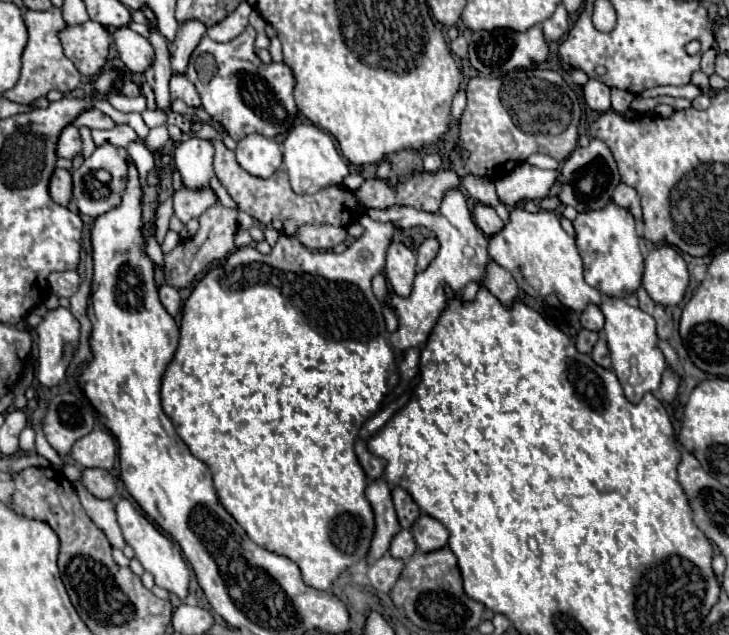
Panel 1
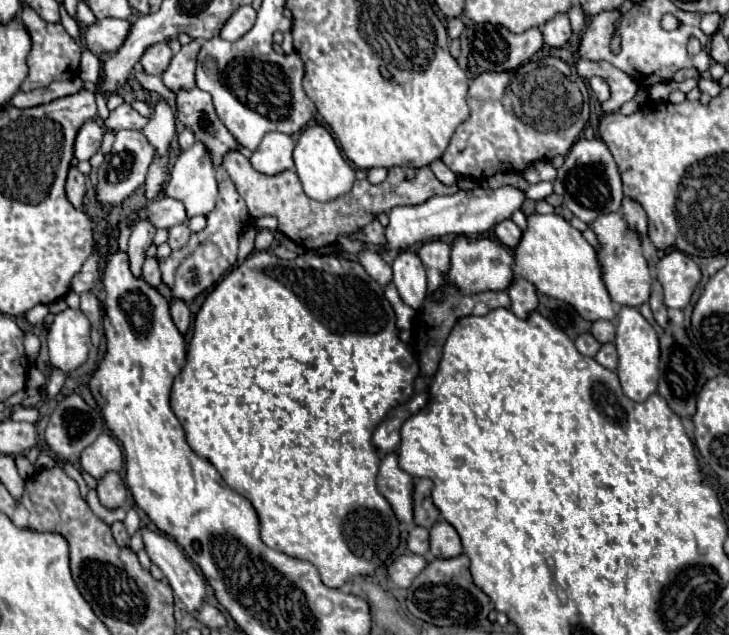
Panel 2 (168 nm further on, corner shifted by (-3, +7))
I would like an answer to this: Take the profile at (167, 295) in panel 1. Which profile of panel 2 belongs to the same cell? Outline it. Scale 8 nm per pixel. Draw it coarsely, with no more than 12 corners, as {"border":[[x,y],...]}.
{"border":[[172,297],[170,313],[178,331],[190,327],[190,309],[182,299]]}

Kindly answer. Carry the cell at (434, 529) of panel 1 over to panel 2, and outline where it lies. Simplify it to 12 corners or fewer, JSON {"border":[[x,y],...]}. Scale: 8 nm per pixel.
{"border":[[444,519],[430,529],[430,553],[462,553],[456,529]]}

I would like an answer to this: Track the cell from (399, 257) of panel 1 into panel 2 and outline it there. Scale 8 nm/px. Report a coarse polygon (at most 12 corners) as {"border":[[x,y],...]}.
{"border":[[414,251],[394,263],[394,285],[406,305],[420,309],[426,273]]}

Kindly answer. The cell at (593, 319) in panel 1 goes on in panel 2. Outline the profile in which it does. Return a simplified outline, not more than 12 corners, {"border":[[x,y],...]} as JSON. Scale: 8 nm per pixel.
{"border":[[592,323],[590,333],[600,341],[614,341],[614,323]]}

